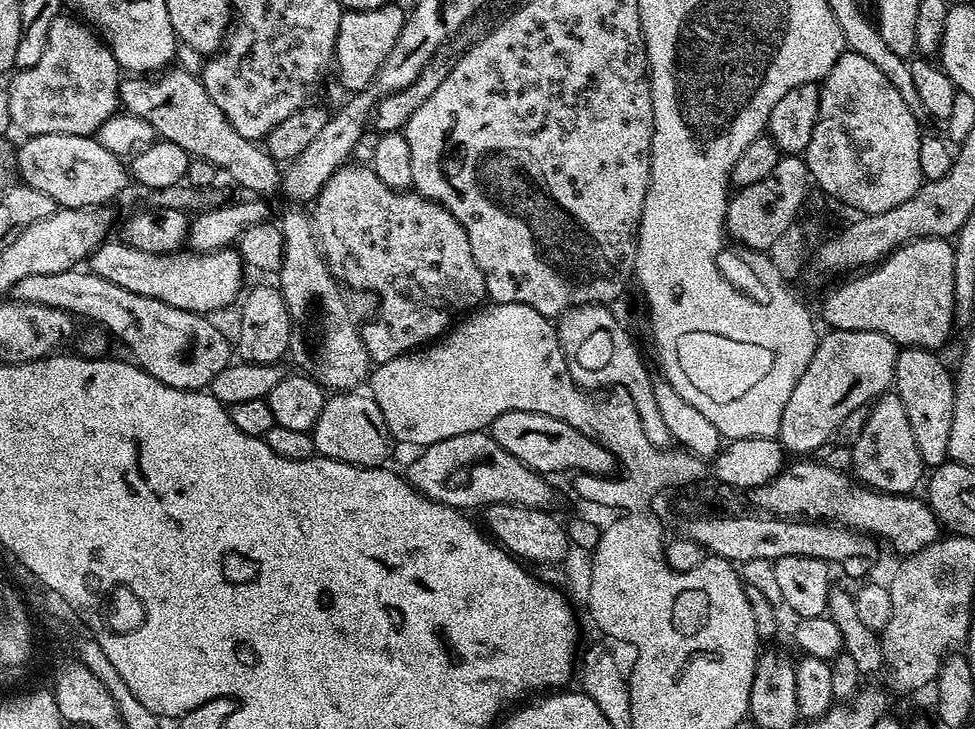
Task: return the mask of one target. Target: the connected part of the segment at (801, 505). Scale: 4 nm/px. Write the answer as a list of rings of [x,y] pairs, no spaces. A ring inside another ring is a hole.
[[[804,458],[801,464],[789,463],[783,472],[770,482],[751,489],[750,496],[761,513],[781,518],[799,518],[811,522],[831,522],[844,529],[852,529],[889,544],[901,557],[913,556],[918,550],[930,546],[941,539],[942,525],[934,510],[916,494],[897,494],[894,492],[878,492],[863,483],[857,482],[847,471],[831,468],[829,464],[821,464],[812,458]]]

